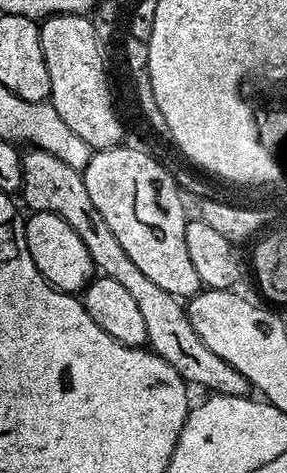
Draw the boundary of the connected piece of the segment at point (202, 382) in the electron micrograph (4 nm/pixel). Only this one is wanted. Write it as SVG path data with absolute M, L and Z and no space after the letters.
M29 147L22 156L20 192L32 212L53 212L70 222L74 234L78 234L78 238L82 238L82 243L86 245L86 250L90 250L90 258L96 263L97 269L103 275L114 278L114 282L120 283L133 296L142 319L146 321L147 347L170 362L170 366L178 370L183 380L195 387L197 384L200 388L209 388L209 393L218 396L249 395L248 379L238 374L238 370L234 370L230 362L218 358L218 354L214 354L214 350L210 350L210 346L206 346L206 342L202 342L202 338L194 334L185 301L170 294L170 290L162 290L162 286L150 282L150 278L146 278L146 274L138 270L138 265L132 261L130 254L122 250L118 238L114 238L110 226L106 226L102 214L98 214L94 201L90 199L81 169L66 166L62 158L46 150Z

